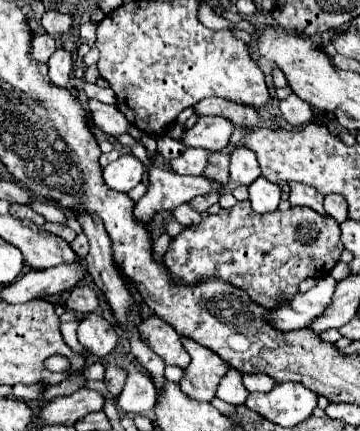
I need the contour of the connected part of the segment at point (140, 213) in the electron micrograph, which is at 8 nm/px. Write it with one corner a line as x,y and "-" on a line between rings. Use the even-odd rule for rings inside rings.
153,167
149,171
149,189
135,203
135,219
139,219
139,223
151,223
157,213
173,211
175,207
189,203
197,195
221,189
223,185
213,183
205,177
185,177

